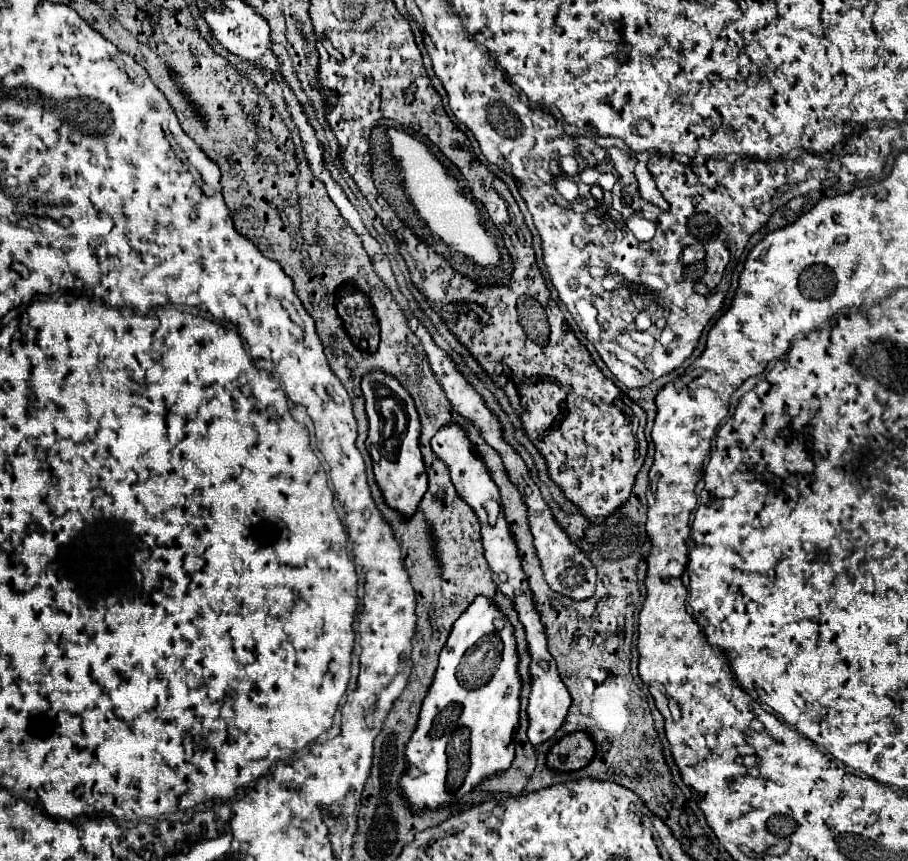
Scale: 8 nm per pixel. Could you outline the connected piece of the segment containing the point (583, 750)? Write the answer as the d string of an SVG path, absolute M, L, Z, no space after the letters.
M584 732L566 734L560 742L556 742L548 756L546 766L556 772L572 772L584 768L594 758L594 742Z

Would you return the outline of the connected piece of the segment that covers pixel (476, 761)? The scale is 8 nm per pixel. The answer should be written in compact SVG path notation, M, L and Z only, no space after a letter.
M476 598L452 626L414 736L406 742L406 762L422 774L404 774L398 790L414 814L448 806L454 802L452 798L460 800L488 776L510 768L520 710L516 666L518 654L510 622L488 598Z

